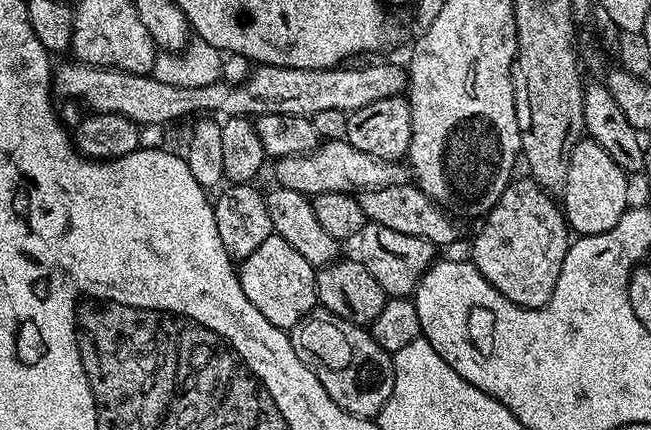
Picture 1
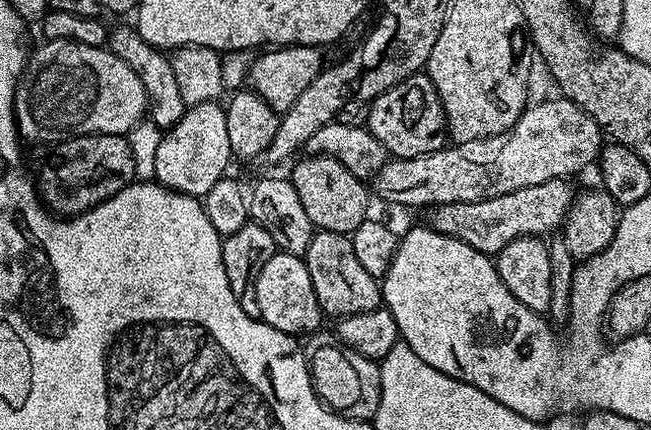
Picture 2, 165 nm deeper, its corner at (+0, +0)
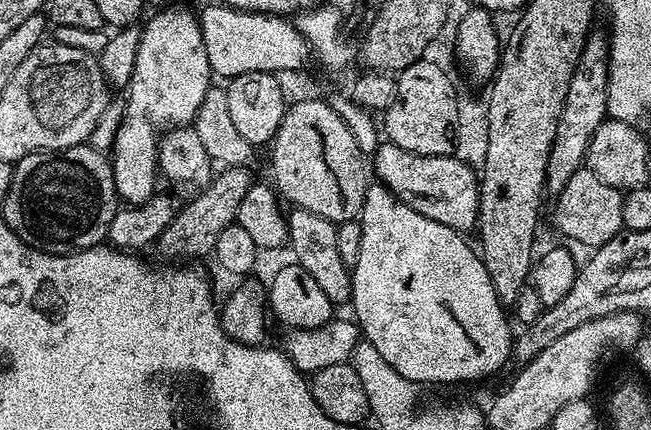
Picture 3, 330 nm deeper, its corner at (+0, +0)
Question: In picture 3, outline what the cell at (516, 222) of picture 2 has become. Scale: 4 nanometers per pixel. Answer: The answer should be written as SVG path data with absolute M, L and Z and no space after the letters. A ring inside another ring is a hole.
M587 166L580 167L555 197L556 205L552 208L552 220L556 228L564 236L585 244L588 250L600 248L610 238L620 235L624 228L622 222L622 202L624 197L621 189L606 186Z

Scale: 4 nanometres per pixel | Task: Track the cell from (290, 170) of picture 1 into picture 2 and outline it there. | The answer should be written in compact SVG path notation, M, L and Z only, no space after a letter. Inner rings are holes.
M555 98L533 103L514 122L508 132L497 136L482 136L479 140L466 140L459 146L445 146L436 152L422 154L414 158L389 158L377 170L370 181L370 188L388 204L401 204L404 208L428 208L454 202L482 202L526 186L538 186L542 182L572 178L575 172L583 170L587 164L595 165L602 147L602 130L572 100Z

